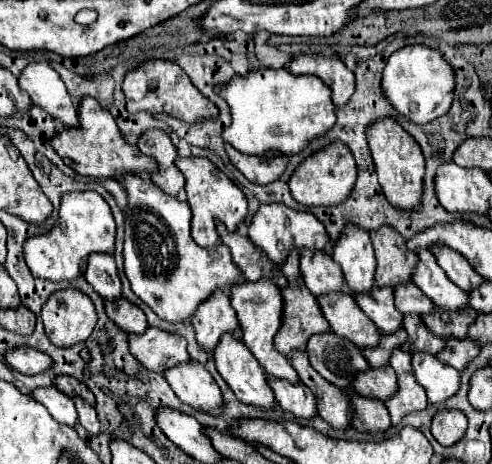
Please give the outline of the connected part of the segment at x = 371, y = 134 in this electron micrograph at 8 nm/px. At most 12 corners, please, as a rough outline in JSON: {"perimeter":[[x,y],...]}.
{"perimeter":[[392,119],[368,129],[386,199],[422,207],[424,155]]}

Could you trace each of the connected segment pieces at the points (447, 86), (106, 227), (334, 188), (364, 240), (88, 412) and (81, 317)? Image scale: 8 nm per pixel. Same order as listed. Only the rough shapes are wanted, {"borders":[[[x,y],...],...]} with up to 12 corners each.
{"borders":[[[408,45],[390,55],[382,95],[406,121],[446,115],[452,67]],[[96,191],[62,197],[58,225],[24,243],[34,277],[72,281],[114,253],[116,223]],[[332,143],[290,177],[292,197],[328,207],[350,197],[352,153]],[[348,225],[332,259],[350,295],[370,293],[376,259],[368,233]],[[74,397],[78,421],[90,433],[102,431],[92,405]],[[56,291],[42,307],[56,347],[88,339],[96,327],[90,297]]]}

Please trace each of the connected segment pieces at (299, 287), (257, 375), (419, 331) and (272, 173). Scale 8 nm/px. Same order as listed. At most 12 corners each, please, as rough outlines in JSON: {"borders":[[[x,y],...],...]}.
{"borders":[[[290,251],[282,273],[282,331],[278,353],[306,351],[314,333],[330,331],[318,301],[300,275],[300,253]],[[224,335],[216,369],[234,395],[258,409],[276,405],[250,349]],[[406,315],[404,329],[408,353],[438,355],[444,339],[426,329],[420,315]],[[228,143],[230,161],[258,185],[280,179],[286,155],[244,155]]]}

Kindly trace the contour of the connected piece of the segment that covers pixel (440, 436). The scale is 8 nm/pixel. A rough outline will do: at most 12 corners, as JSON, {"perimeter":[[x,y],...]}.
{"perimeter":[[456,409],[438,411],[432,435],[452,447],[466,435],[466,417]]}

